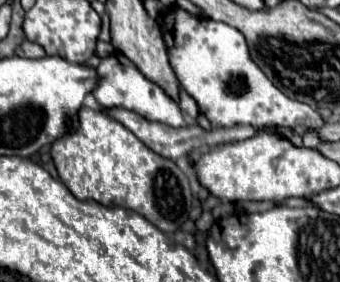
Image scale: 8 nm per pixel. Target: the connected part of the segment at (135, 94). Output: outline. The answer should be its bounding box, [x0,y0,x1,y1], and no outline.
[93,53,185,127]

